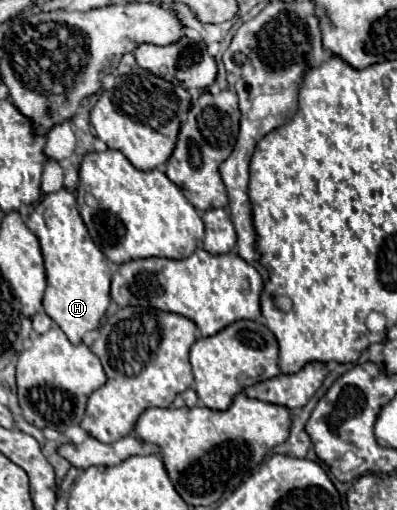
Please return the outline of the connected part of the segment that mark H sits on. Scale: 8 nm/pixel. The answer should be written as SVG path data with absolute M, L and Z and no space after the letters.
M68 189L44 195L36 209L30 213L26 225L38 237L44 255L48 279L44 311L52 317L54 323L60 325L60 329L64 329L72 343L80 343L88 331L100 325L108 303L111 303L110 263L88 235L88 229L76 209L76 195Z

